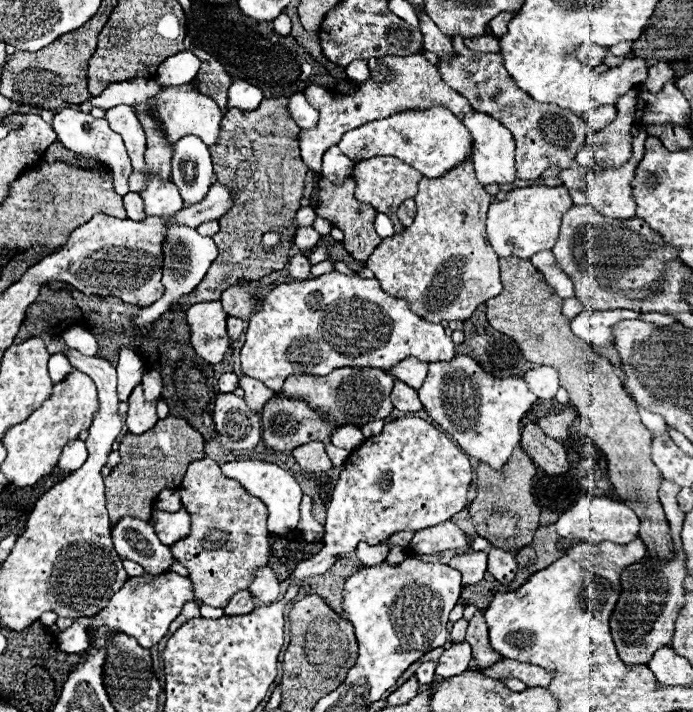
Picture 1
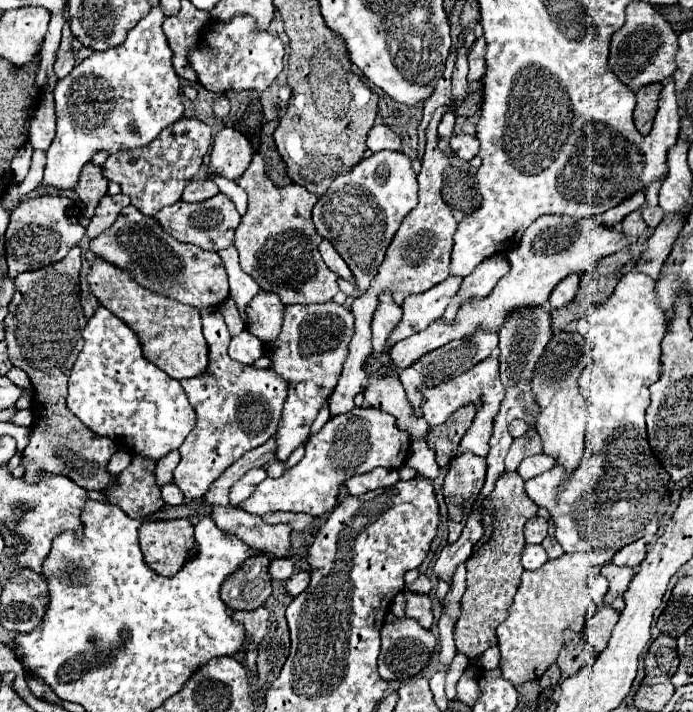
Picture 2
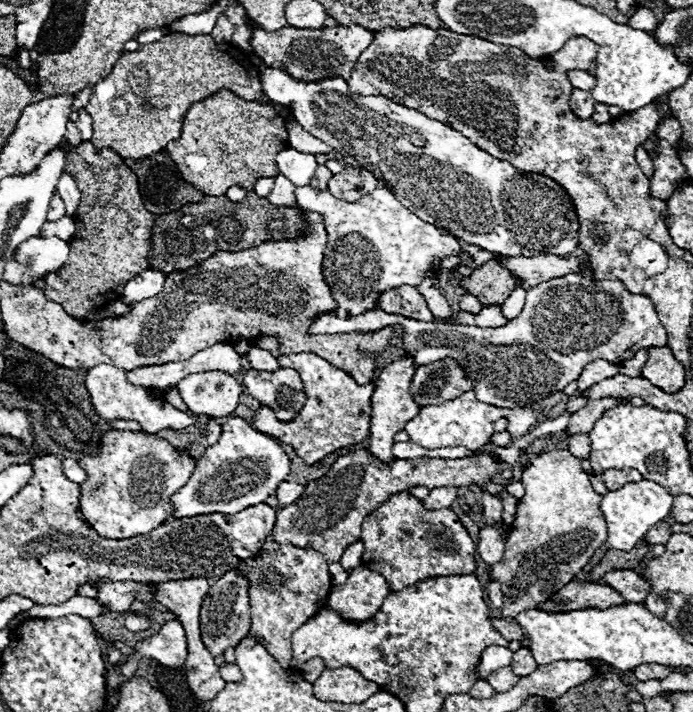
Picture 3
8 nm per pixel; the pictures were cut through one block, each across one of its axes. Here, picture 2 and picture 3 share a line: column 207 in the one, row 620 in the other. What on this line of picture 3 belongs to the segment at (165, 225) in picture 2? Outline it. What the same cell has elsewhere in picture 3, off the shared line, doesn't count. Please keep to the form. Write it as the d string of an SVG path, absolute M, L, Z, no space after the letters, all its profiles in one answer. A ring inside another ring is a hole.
M234 570L226 572L210 586L210 592L200 608L200 624L202 624L200 632L202 632L202 642L214 656L220 656L224 648L236 646L248 634L250 630L248 588L250 588L248 578L244 574L236 574ZM208 624L216 624L216 626L208 626Z

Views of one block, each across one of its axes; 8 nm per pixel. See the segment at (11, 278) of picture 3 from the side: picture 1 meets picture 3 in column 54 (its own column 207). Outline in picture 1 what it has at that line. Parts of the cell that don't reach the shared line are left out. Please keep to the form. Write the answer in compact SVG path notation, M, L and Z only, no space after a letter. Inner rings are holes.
M172 224L168 228L166 242L164 242L164 276L162 276L162 284L166 286L166 292L158 302L154 302L152 306L140 310L140 322L142 324L156 322L164 312L170 310L170 304L174 300L180 300L182 296L190 294L202 282L202 278L206 276L206 272L208 272L208 268L210 268L210 264L214 262L216 256L218 256L218 248L216 248L212 238L200 236L196 230L192 230L188 226Z

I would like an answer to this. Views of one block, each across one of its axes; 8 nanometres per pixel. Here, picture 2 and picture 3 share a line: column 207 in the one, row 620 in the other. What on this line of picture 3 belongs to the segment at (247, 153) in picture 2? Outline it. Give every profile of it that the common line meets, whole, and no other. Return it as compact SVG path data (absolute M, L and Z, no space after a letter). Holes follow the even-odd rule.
M178 620L164 622L156 636L146 638L136 646L136 658L150 656L170 668L182 668L186 662L186 654L188 654L186 632Z

